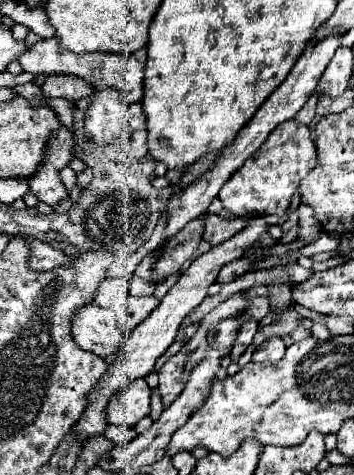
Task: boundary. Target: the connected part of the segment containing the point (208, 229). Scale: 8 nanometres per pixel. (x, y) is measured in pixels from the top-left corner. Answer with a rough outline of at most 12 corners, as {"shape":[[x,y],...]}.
{"shape":[[203,215],[203,239],[227,241],[251,215]]}

